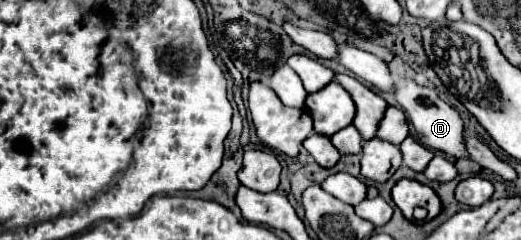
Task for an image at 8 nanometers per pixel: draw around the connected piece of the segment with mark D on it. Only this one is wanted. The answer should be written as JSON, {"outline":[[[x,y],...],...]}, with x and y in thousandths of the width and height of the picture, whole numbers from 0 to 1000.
{"outline":[[[774,321],[774,329],[766,329],[758,346],[754,396],[758,396],[762,429],[774,446],[774,463],[781,471],[785,504],[793,513],[793,529],[800,546],[804,588],[816,613],[823,613],[831,629],[846,629],[854,646],[869,646],[869,654],[896,654],[896,621],[893,621],[893,596],[889,596],[889,579],[893,579],[889,504],[885,504],[881,471],[866,438],[858,438],[854,421],[843,413],[835,371],[800,354],[793,329]]]}

